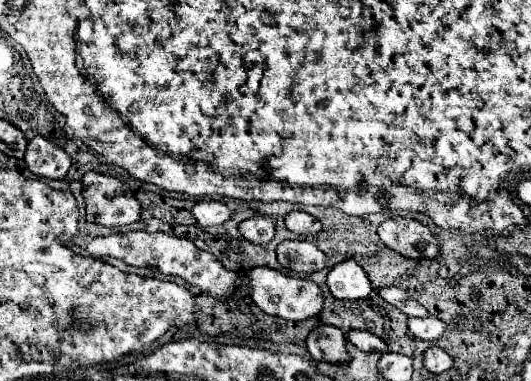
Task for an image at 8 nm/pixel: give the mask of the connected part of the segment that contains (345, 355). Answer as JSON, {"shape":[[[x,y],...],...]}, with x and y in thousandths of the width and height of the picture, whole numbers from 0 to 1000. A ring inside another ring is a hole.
{"shape":[[[618,853],[595,858],[580,879],[576,906],[591,948],[610,948],[625,958],[659,948],[659,927],[652,921],[652,885],[633,858],[618,858]]]}

